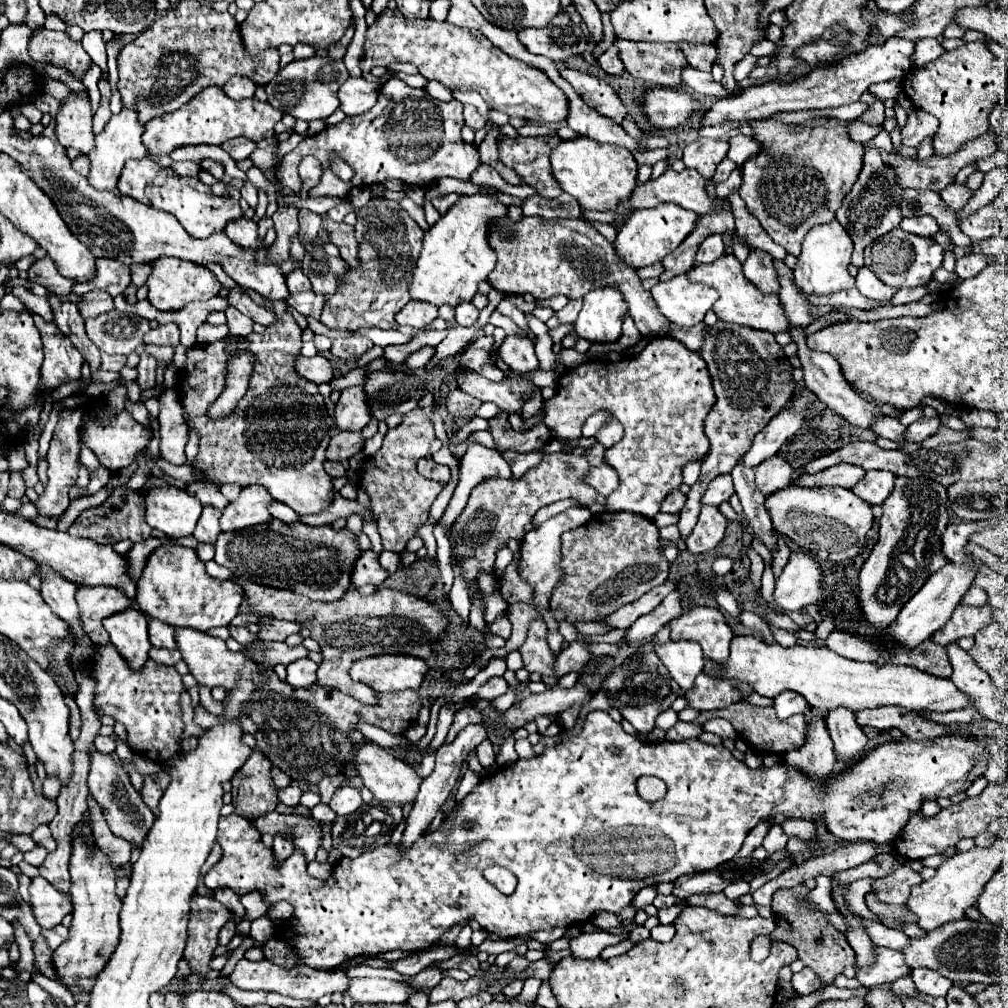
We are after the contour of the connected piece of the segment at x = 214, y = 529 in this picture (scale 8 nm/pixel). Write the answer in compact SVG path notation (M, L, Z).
M204 507L202 515L200 515L200 519L198 519L194 537L196 537L198 541L202 541L202 543L214 545L218 533L220 533L220 527L218 527L220 515L222 515L222 513L220 513L216 507Z

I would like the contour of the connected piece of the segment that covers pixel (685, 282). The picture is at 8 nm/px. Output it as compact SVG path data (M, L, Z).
M674 275L674 279L654 285L652 297L670 323L692 327L704 321L704 315L718 299L718 291L708 285L692 283L686 275Z

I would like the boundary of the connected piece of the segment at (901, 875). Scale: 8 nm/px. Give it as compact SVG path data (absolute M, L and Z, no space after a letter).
M898 865L886 877L872 881L872 893L882 903L904 905L910 897L910 887L916 885L918 881L922 881L922 877L910 865Z

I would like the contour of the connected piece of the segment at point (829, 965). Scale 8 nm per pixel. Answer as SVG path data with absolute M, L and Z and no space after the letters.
M798 885L794 889L782 889L774 895L772 911L776 919L776 931L772 933L772 939L790 943L796 947L798 957L804 961L806 967L810 967L822 981L822 985L832 985L836 975L842 973L846 965L854 965L856 957L852 947L846 943L846 937L834 929L834 925L818 911L810 911L804 903L808 895L808 889L804 885Z

